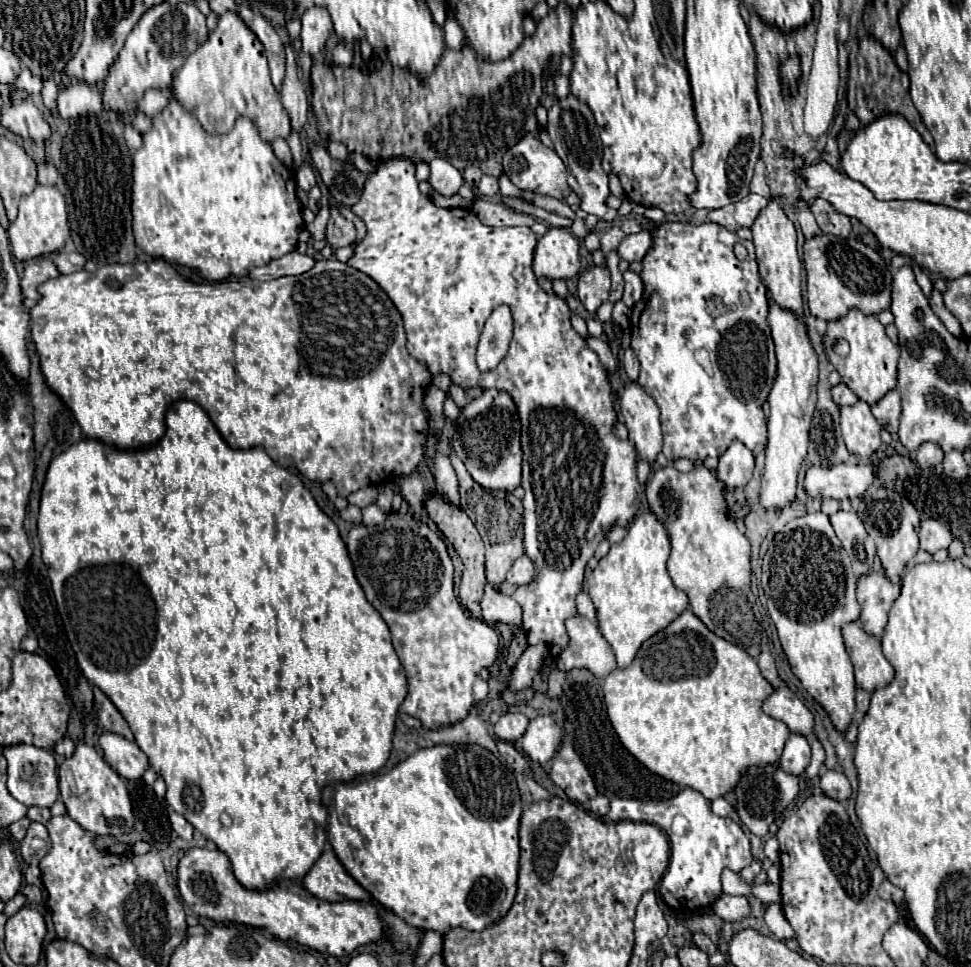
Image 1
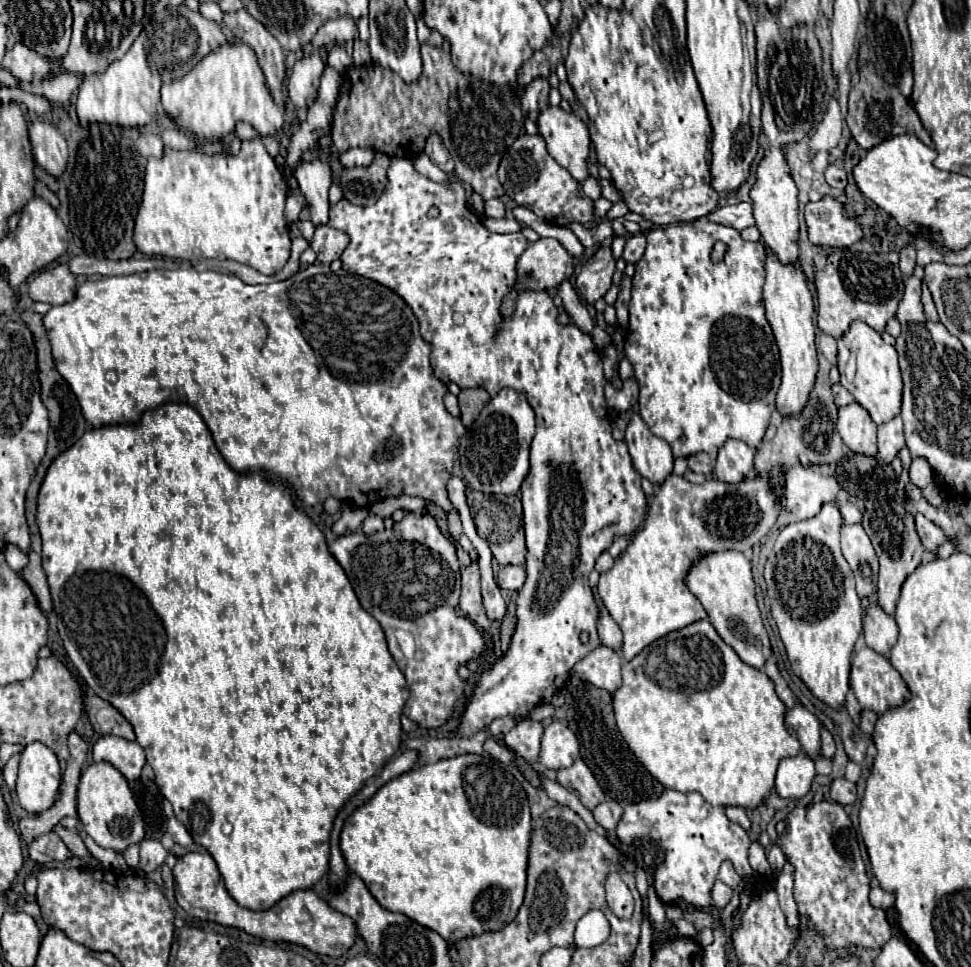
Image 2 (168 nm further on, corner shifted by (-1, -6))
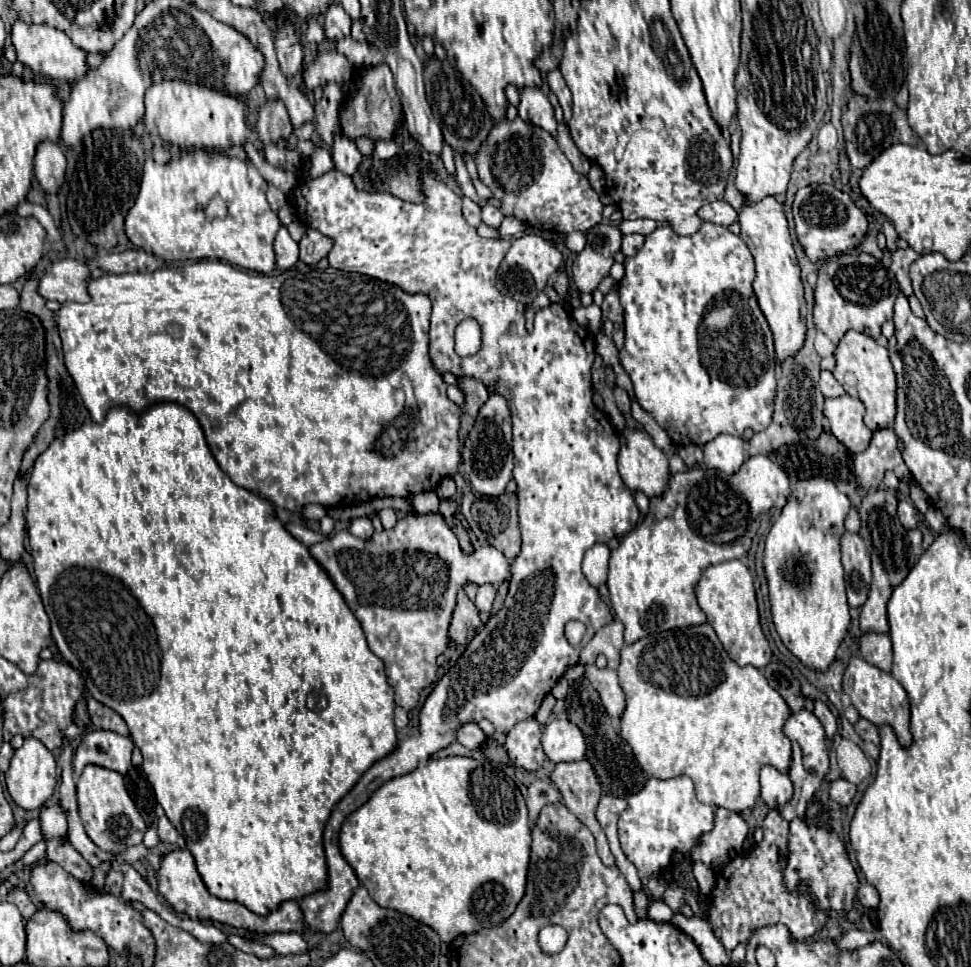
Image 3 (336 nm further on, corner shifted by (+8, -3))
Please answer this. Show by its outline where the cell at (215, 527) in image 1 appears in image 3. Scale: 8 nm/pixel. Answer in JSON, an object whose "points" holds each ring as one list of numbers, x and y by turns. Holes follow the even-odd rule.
{"points":[[156,403,152,407,148,407,144,413,134,415,132,411,128,411,126,407,118,407,112,409,106,417,104,423,94,423,94,421,86,421,86,425,82,425,80,429,76,429,74,433,66,433,64,437,56,437,50,447,34,461,32,469,30,469,30,479,27,480,27,510,26,510,26,533,28,537,28,545,30,545,30,553,34,557,34,575,36,575,36,583,40,589,40,597,44,601,46,613,52,621,52,637,58,645,58,651,62,653,62,657,80,673,80,677,84,679,90,695,104,703,106,707,114,709,116,713,122,715,122,719,126,721,128,729,130,729,130,737,134,739,136,747,142,751,144,763,142,769,148,777,148,781,152,783,152,789,156,793,156,801,164,807,166,817,172,821,172,825,176,827,176,831,186,839,186,845,196,861,196,869,206,885,206,889,226,901,238,901,242,905,246,905,250,911,258,913,258,915,266,915,272,913,274,909,280,907,280,903,288,901,288,899,296,899,300,901,306,895,312,895,316,891,326,889,326,855,324,855,324,847,322,847,322,833,326,827,326,821,334,809,334,805,356,785,356,781,380,759,384,759,386,755,390,755,396,749,396,729,394,729,394,689,388,685,386,681,386,673,384,673,384,663,380,657,376,657,368,643,366,637,362,633,362,627,358,625,358,619,354,617,354,613,348,609,348,605,342,601,342,595,338,593,338,589,334,589,334,583,330,581,330,577,326,577,324,569,310,557,310,551,306,545,302,545,300,541,296,541,284,527,282,523,274,517,272,507,268,505,268,501,260,499,258,495,238,487,236,483,230,481,230,477,218,467,216,459,212,457,208,443,204,439,204,431,198,423,198,419,190,413,190,409,186,409,184,405,178,403]]}

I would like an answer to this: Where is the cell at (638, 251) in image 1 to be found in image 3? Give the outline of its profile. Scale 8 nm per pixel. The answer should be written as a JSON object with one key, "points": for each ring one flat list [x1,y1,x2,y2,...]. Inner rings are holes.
{"points":[[624,235,622,253,630,257,630,255,634,255,642,245,644,245,644,235]]}

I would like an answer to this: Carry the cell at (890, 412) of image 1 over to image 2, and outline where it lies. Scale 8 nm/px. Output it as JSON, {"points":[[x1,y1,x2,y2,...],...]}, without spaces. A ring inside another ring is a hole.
{"points":[[895,416,893,420,879,424,877,430,879,436,879,462,881,464,889,464,899,450,905,446,905,438,903,438,903,420,901,416]]}

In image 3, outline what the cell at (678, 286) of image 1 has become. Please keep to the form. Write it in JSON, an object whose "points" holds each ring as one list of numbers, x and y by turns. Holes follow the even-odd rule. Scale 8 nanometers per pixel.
{"points":[[702,223,690,237,674,233,670,225,660,225,634,257,626,257,624,271,618,295,624,307,626,349,620,351,620,361,634,383,642,409,658,421,674,443,682,445,690,441,702,447,722,433,740,437,746,429,766,429,774,411,776,353,772,331,754,297,754,259,748,245,716,223]]}

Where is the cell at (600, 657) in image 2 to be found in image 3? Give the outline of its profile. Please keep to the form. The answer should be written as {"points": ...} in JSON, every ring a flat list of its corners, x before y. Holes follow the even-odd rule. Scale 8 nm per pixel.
{"points":[[596,665,586,667,586,677,598,691,600,701,610,717,620,717,626,707,626,695,618,685,618,675,612,669,598,669]]}

